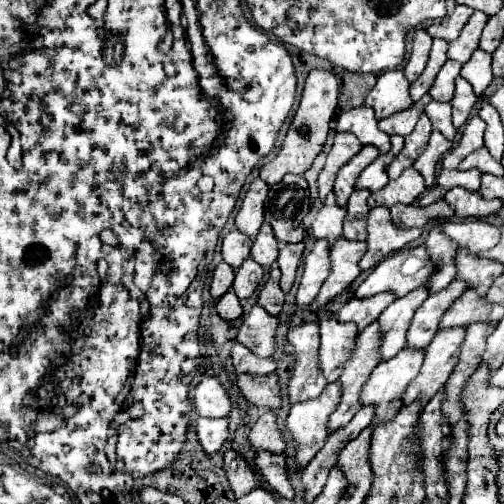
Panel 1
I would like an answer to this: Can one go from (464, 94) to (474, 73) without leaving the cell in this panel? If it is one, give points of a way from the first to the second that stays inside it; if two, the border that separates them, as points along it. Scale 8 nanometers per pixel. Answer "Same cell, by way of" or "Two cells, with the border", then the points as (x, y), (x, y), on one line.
Two cells, with the border (459, 77), (464, 78), (464, 80), (467, 80), (472, 85), (472, 88), (474, 89), (474, 94), (476, 94), (476, 96), (479, 99)

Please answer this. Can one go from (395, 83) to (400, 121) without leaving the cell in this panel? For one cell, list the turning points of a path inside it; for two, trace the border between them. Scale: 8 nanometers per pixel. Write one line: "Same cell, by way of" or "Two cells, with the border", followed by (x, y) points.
Two cells, with the border (378, 121), (383, 120), (388, 116), (392, 116), (392, 114), (395, 114), (396, 112), (401, 112), (406, 108), (410, 108), (413, 102)

